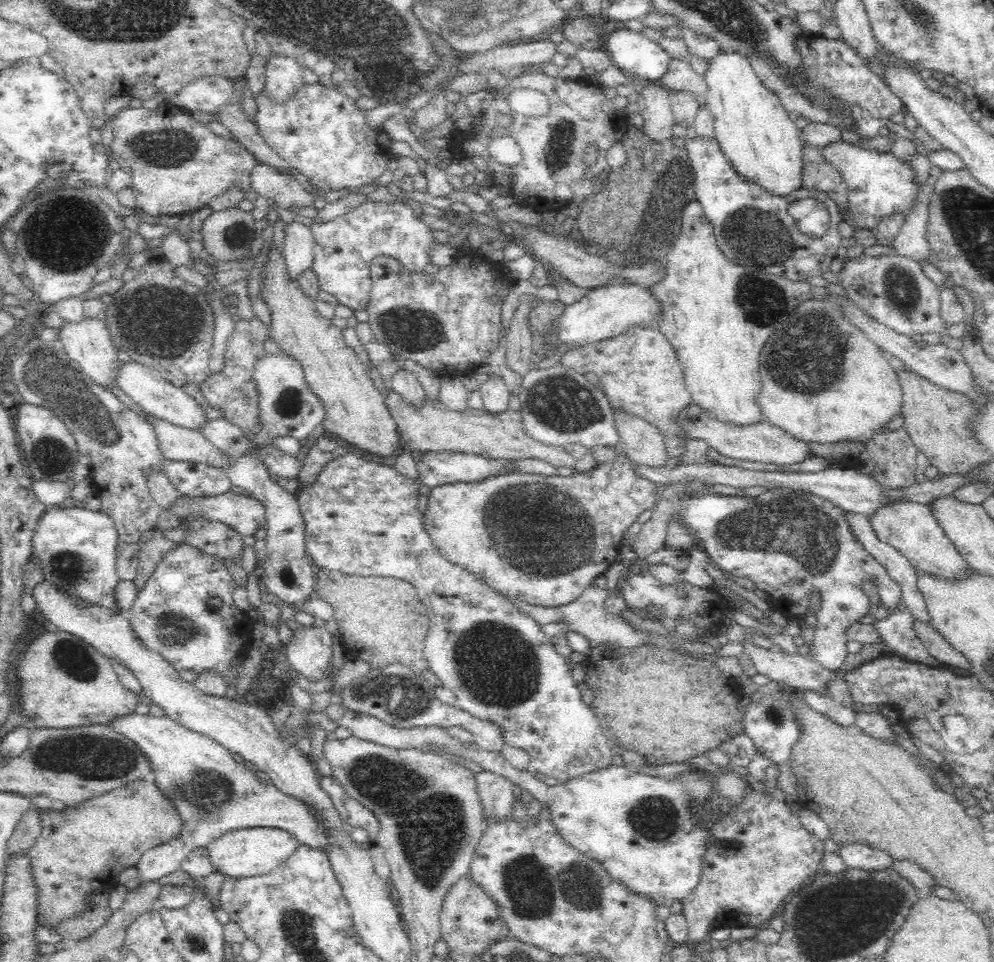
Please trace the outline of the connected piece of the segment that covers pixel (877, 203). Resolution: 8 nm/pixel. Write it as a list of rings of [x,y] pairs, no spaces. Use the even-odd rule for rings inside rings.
[[[838,140],[819,148],[819,153],[840,173],[847,186],[852,222],[859,229],[874,230],[884,216],[901,210],[907,212],[912,206],[918,188],[912,184],[910,165],[898,162],[889,152],[866,150]]]

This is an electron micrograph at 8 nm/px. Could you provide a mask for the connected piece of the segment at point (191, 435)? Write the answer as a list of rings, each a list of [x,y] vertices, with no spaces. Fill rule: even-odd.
[[[146,415],[145,418],[154,425],[160,449],[168,461],[200,462],[225,472],[233,463],[233,460],[202,432],[180,428],[151,415]]]

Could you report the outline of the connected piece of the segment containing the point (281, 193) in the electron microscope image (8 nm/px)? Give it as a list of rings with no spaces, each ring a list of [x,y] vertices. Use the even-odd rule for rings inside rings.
[[[258,163],[249,172],[250,189],[287,210],[292,205],[312,205],[315,195],[302,188],[300,181],[264,163]]]

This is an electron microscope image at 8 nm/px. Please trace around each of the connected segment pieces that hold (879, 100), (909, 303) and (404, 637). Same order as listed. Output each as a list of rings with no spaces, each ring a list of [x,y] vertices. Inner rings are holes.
[[[823,36],[800,38],[796,40],[798,51],[804,55],[804,63],[808,67],[810,83],[818,87],[828,87],[832,93],[840,95],[854,115],[854,121],[858,123],[858,133],[869,137],[878,137],[878,130],[886,127],[886,123],[900,112],[903,102],[892,89],[872,73],[867,66],[850,50],[842,39],[827,39]]]
[[[898,254],[846,258],[842,270],[838,272],[838,285],[844,295],[857,307],[898,334],[912,336],[931,333],[947,335],[939,317],[939,287],[924,274],[920,261]]]
[[[319,567],[315,571],[314,595],[332,603],[340,638],[358,650],[357,660],[367,661],[372,669],[396,663],[406,664],[418,674],[427,669],[423,643],[429,619],[412,583],[380,575],[345,575]]]

